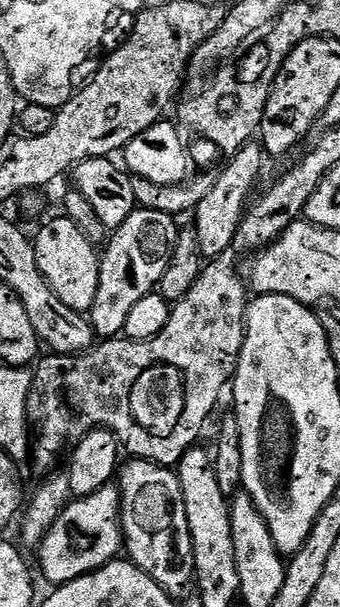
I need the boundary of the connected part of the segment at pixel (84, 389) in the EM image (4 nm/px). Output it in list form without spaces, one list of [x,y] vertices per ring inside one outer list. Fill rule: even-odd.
[[[231,247],[224,251],[224,255],[207,260],[202,266],[202,273],[192,283],[192,291],[184,295],[184,299],[173,302],[168,319],[168,327],[160,331],[147,341],[132,341],[129,339],[106,339],[95,344],[93,349],[84,353],[54,353],[43,356],[33,366],[30,378],[30,390],[28,391],[28,403],[26,404],[26,423],[32,434],[32,448],[29,450],[29,460],[34,460],[34,469],[41,475],[49,475],[55,472],[58,453],[66,444],[77,443],[88,431],[93,429],[107,429],[118,437],[119,442],[124,443],[124,449],[130,452],[131,458],[140,461],[153,461],[155,465],[167,467],[177,466],[189,449],[199,444],[198,436],[206,425],[206,420],[214,413],[222,392],[227,392],[231,384],[234,372],[238,369],[240,351],[244,347],[246,338],[246,310],[248,308],[248,285],[238,274],[237,248]],[[167,365],[172,367],[184,379],[186,384],[186,402],[184,403],[184,415],[180,415],[176,427],[168,431],[168,435],[156,435],[144,431],[132,415],[132,387],[136,387],[136,379],[148,371],[148,367]]]

